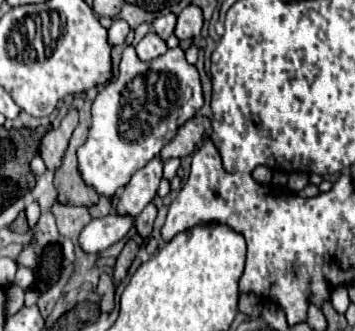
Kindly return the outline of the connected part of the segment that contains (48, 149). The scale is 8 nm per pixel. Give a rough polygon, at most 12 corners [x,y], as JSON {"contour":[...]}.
{"contour":[[69,109],[57,129],[41,141],[47,169],[57,169],[77,127],[77,109]]}

